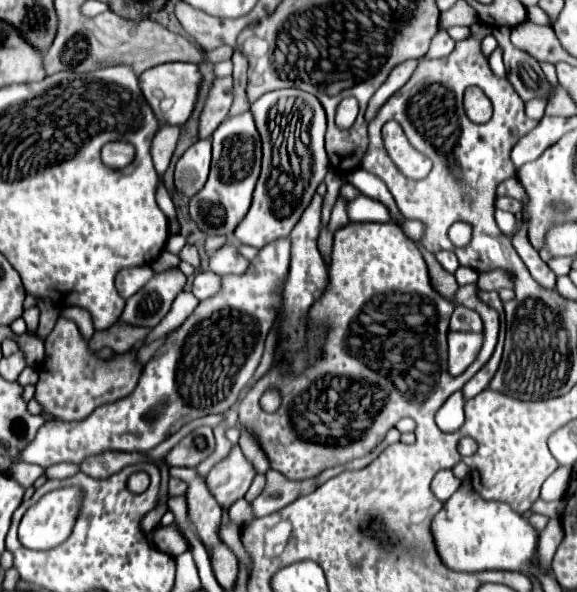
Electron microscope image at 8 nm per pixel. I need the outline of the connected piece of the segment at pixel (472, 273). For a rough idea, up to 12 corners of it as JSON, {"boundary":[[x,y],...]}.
{"boundary":[[466,266],[454,272],[460,286],[478,282],[478,272]]}

